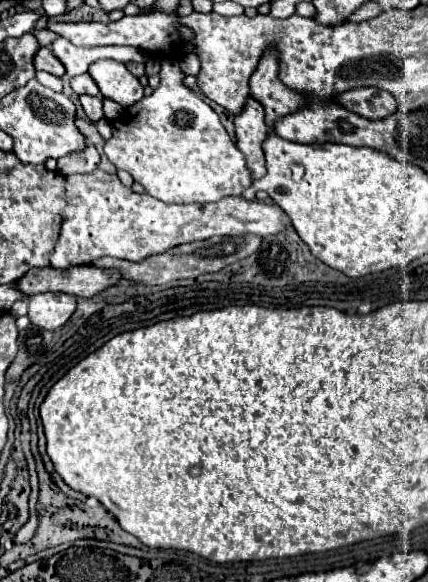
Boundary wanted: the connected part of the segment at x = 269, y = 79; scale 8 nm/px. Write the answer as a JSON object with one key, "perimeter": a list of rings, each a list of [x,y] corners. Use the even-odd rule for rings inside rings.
{"perimeter":[[[267,47],[261,55],[261,61],[249,81],[251,95],[263,105],[269,133],[273,133],[273,121],[281,115],[293,113],[305,105],[305,97],[297,91],[287,89],[279,81],[279,51]]]}

